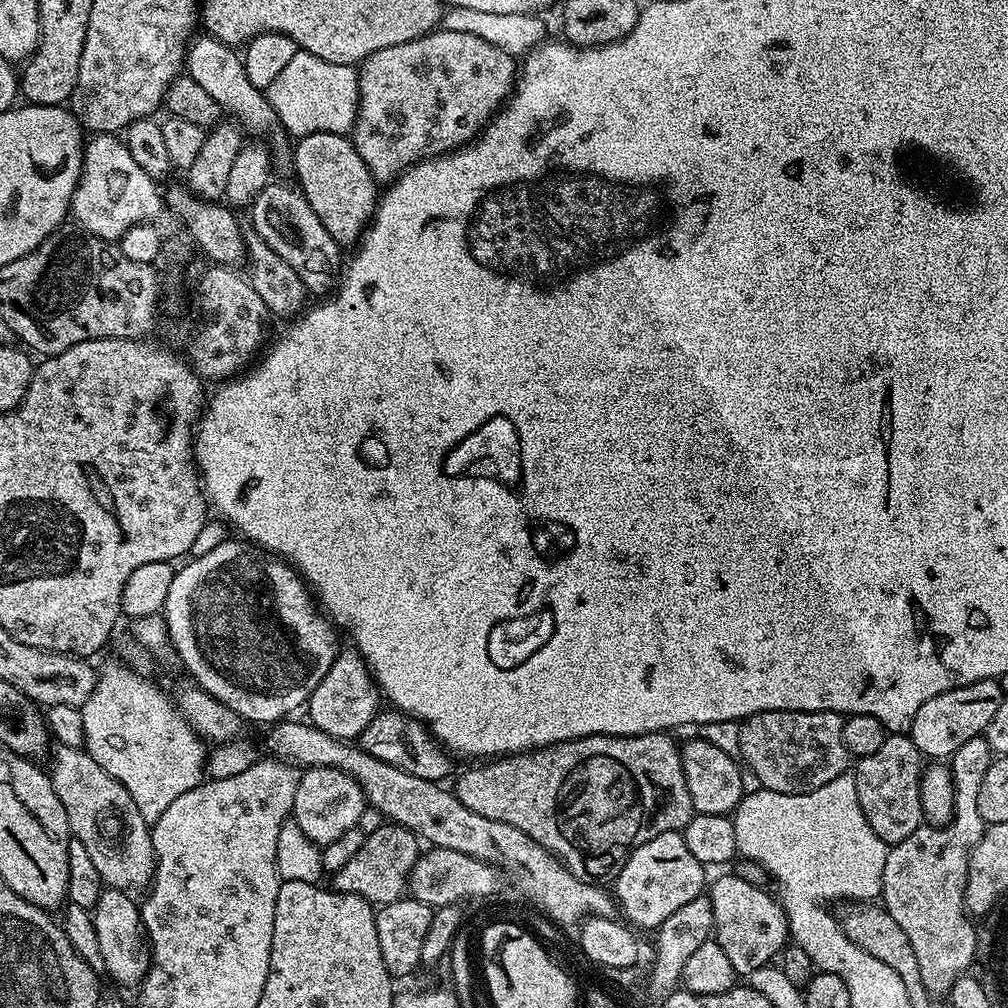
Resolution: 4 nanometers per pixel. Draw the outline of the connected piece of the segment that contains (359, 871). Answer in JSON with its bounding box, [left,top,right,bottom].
[330,822,422,906]

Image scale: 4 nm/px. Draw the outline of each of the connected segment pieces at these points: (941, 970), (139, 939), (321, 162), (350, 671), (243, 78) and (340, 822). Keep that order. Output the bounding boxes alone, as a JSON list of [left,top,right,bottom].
[[880,735,994,993],[92,887,152,985],[292,132,377,246],[306,647,380,741],[185,34,279,138],[291,768,365,846]]

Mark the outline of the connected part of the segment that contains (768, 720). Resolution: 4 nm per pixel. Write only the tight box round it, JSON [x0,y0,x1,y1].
[740,712,850,793]

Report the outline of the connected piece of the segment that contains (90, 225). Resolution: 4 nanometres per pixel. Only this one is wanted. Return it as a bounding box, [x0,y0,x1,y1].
[70,134,162,242]

